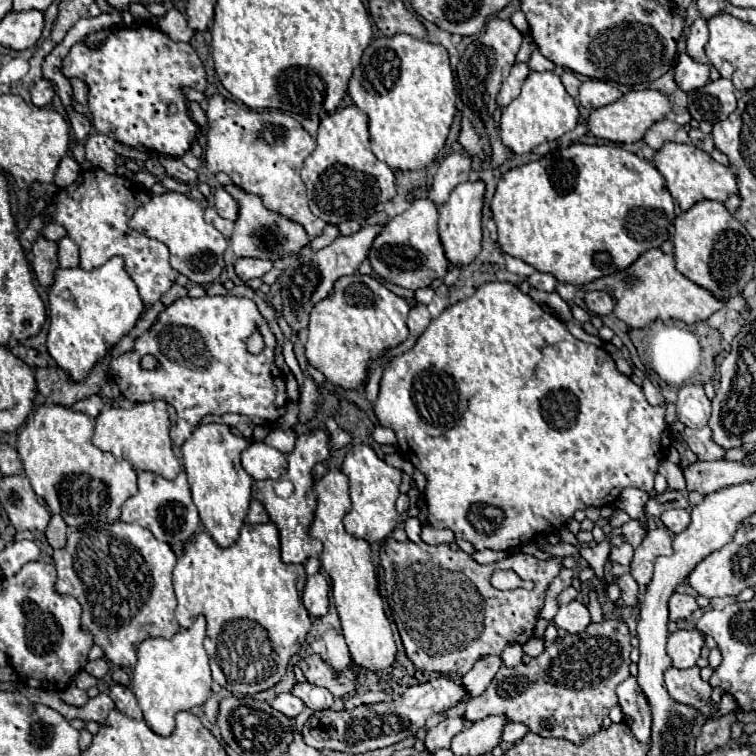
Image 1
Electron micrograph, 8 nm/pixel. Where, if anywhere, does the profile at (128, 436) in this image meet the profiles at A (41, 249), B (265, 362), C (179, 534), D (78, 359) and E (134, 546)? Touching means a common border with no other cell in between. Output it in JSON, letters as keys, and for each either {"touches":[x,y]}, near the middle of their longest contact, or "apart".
{"A":"apart","B":{"touches":[151,399]},"C":{"touches":[160,474]},"D":"apart","E":"apart"}

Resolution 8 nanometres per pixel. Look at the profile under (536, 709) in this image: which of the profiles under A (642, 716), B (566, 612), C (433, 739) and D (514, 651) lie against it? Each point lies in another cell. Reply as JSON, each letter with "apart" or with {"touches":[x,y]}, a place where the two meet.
{"A":{"touches":[616,687]},"B":{"touches":[576,632]},"C":{"touches":[464,717]},"D":{"touches":[513,666]}}

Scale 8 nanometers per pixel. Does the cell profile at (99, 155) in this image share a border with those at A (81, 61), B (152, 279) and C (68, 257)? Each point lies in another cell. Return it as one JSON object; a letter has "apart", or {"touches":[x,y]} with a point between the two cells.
{"A":{"touches":[106,135]},"B":{"touches":[104,170]},"C":"apart"}

